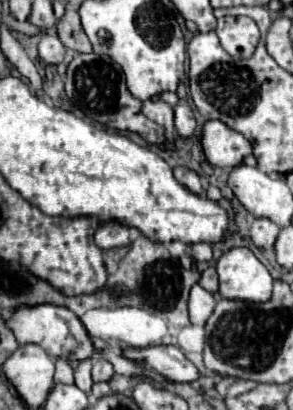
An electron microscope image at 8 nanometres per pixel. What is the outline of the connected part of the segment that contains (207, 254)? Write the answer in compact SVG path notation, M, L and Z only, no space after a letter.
M198 242L190 246L190 256L196 258L198 262L210 262L212 260L212 244L208 242Z

